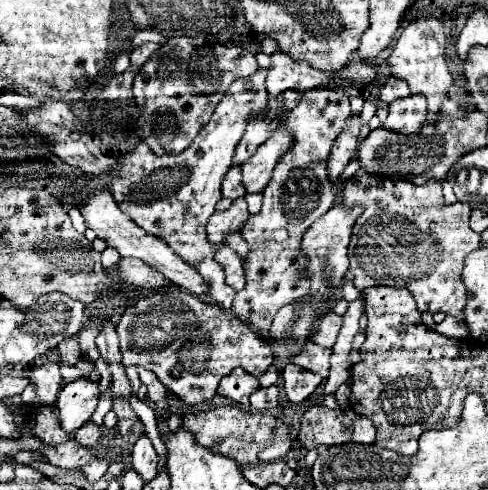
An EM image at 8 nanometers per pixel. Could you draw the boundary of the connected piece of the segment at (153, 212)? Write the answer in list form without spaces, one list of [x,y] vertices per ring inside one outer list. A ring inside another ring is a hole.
[[[240,80],[234,82],[230,92],[226,92],[222,96],[220,104],[216,104],[210,122],[204,124],[204,128],[200,128],[196,140],[182,154],[178,154],[178,156],[156,156],[144,142],[140,142],[134,150],[130,150],[118,158],[120,166],[114,172],[112,182],[110,182],[112,198],[120,206],[120,210],[132,222],[136,222],[140,228],[144,228],[148,234],[160,236],[176,254],[184,256],[184,260],[188,260],[188,264],[192,264],[192,268],[196,268],[200,272],[200,276],[204,276],[204,280],[208,280],[208,296],[202,296],[202,300],[218,304],[224,310],[232,308],[236,292],[232,286],[228,286],[224,282],[224,272],[222,272],[220,264],[214,260],[216,248],[210,246],[210,242],[206,240],[206,222],[208,222],[210,214],[214,214],[216,202],[222,198],[220,182],[222,182],[222,176],[226,174],[226,170],[232,166],[234,148],[244,134],[248,114],[254,112],[252,100],[254,100],[254,92],[244,90],[244,84],[240,84]]]

